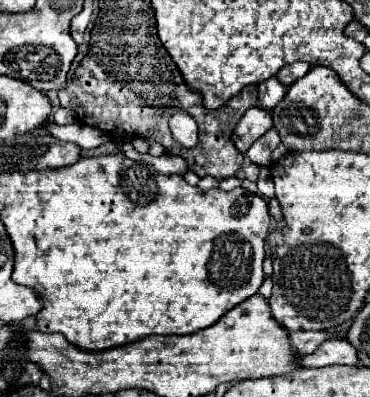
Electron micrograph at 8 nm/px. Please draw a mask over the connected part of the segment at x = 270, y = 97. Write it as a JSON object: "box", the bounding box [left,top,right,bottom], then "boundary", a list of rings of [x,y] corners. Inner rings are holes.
{"box":[257,76,287,110],"boundary":[[[275,76],[261,82],[257,88],[259,88],[259,104],[257,106],[263,110],[273,110],[287,92],[287,88]]]}

